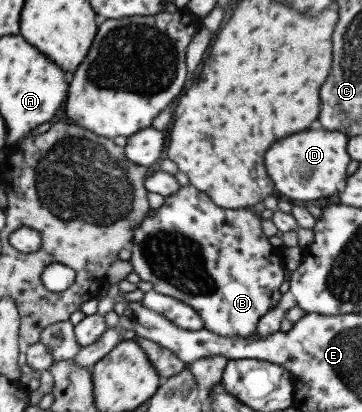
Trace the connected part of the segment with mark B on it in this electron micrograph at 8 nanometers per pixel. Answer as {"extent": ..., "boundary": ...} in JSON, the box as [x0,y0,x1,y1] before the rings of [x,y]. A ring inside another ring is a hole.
{"extent":[129,184,285,337],"boundary":[[[189,184],[187,186],[179,186],[168,197],[164,197],[162,206],[154,210],[156,211],[152,218],[146,214],[145,218],[138,224],[138,227],[134,229],[130,241],[131,254],[129,262],[133,267],[132,271],[138,275],[140,281],[152,284],[152,291],[161,293],[161,295],[168,295],[172,299],[176,299],[188,305],[191,309],[194,309],[200,320],[202,320],[203,328],[206,331],[219,334],[220,337],[234,337],[235,335],[238,337],[247,337],[247,335],[255,333],[256,325],[260,318],[264,314],[268,314],[268,311],[272,310],[278,304],[281,295],[278,288],[284,282],[285,275],[280,248],[270,245],[267,237],[262,233],[260,228],[262,219],[259,216],[255,216],[249,208],[226,209],[218,207],[206,194],[194,189]]]}

